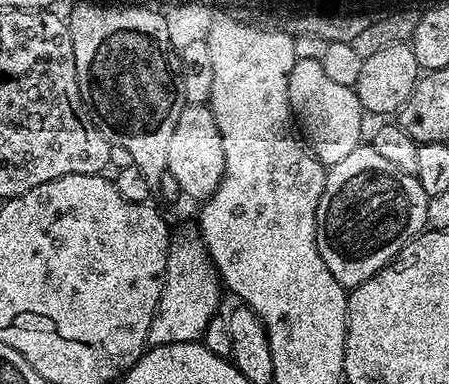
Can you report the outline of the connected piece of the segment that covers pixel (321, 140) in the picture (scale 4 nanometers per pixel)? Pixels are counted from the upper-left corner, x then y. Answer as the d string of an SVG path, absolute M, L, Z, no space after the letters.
M318 58L295 59L289 72L289 104L298 129L307 133L306 141L324 167L337 164L337 160L345 160L345 156L364 141L365 111L359 97L352 87L336 84L326 74L325 68L321 68Z

